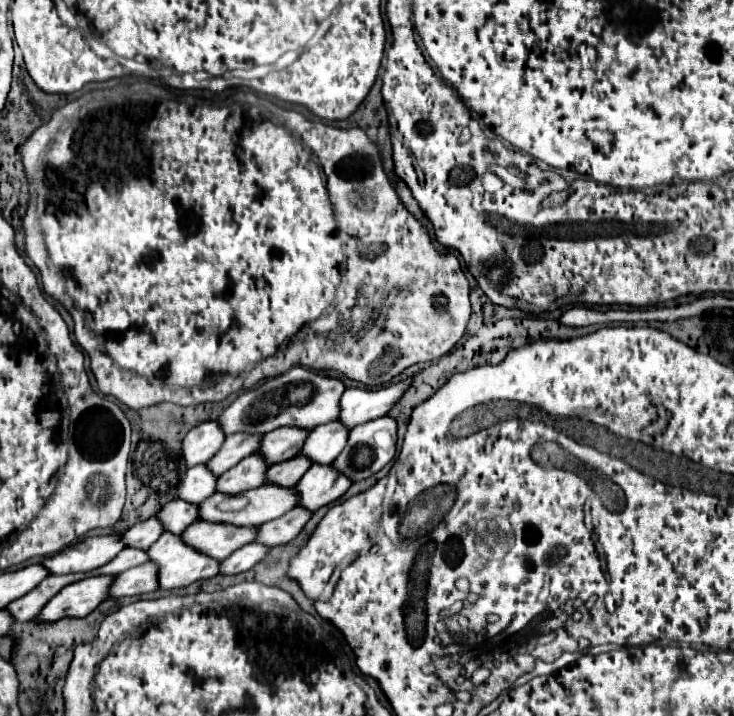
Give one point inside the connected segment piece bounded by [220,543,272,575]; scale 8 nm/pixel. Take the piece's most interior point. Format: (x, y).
(247, 557)

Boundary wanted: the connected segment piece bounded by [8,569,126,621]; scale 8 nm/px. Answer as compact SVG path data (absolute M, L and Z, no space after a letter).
M94 569L88 573L70 573L70 575L52 575L48 579L44 579L34 591L26 593L24 597L12 601L8 605L8 611L12 611L12 615L16 615L16 621L24 621L24 619L34 619L36 615L40 615L40 611L44 609L44 605L56 595L60 593L66 585L80 581L84 577L92 577L92 575L120 575L120 571L126 569Z

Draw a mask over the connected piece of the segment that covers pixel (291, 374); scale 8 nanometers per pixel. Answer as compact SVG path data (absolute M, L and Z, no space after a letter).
M292 367L284 375L272 377L264 381L262 385L242 393L222 415L220 425L224 427L224 433L268 433L276 427L294 425L304 429L314 429L320 423L328 423L336 417L340 417L340 397L346 391L344 383L336 377L328 377L322 373L316 373L306 367Z

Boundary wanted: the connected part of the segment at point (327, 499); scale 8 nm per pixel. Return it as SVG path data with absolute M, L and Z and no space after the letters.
M316 463L298 481L296 489L300 491L300 505L316 511L342 497L350 485L352 479L342 475L336 467Z

